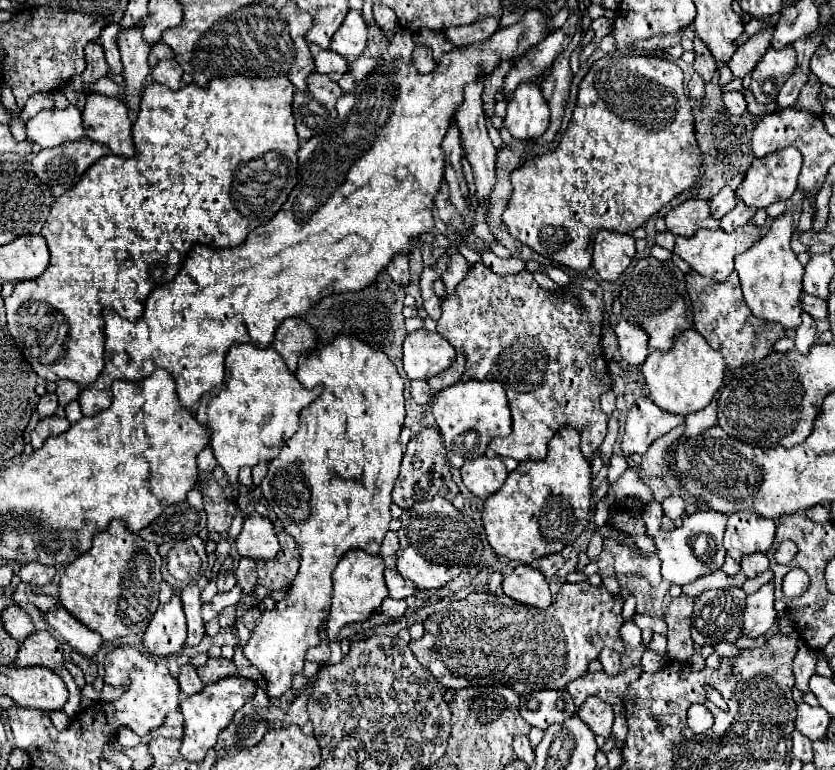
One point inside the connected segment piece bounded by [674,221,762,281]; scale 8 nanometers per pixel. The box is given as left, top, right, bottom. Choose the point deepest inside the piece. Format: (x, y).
(711, 252)

